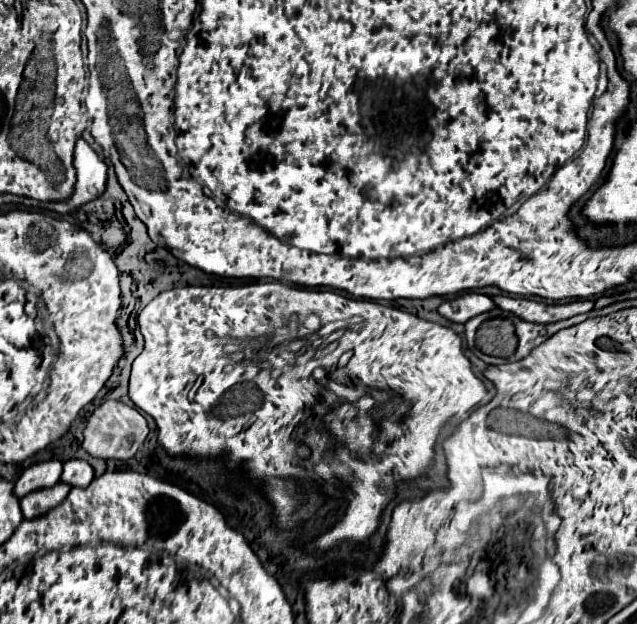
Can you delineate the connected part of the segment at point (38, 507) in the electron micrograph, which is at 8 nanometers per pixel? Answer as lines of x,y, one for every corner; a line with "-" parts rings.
58,482
56,486
52,486
52,490
42,490
42,494
28,494
28,498
20,500
20,508
26,520
36,518
36,516
44,516
48,510
52,510
54,506
58,506
70,492
70,486
64,482

